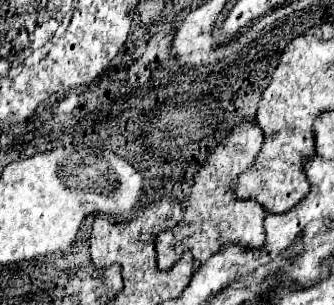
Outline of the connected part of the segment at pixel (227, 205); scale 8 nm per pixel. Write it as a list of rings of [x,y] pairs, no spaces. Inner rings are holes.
[[[241,120],[233,126],[233,132],[227,138],[223,138],[211,148],[205,164],[195,174],[193,190],[183,220],[165,232],[159,232],[155,238],[157,264],[161,270],[169,270],[185,250],[189,250],[197,262],[205,262],[213,252],[221,250],[225,242],[245,244],[255,250],[263,246],[265,242],[263,206],[253,198],[241,200],[235,196],[237,178],[241,172],[245,172],[245,168],[249,168],[249,164],[253,164],[261,144],[263,144],[263,130],[257,126],[257,122]],[[169,244],[175,246],[171,248],[171,254]]]

